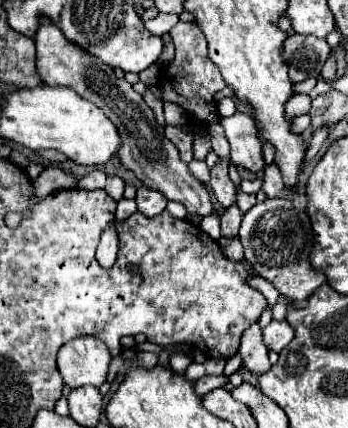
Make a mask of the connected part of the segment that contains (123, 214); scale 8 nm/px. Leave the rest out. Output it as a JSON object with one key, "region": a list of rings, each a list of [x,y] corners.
{"region":[[[121,199],[121,201],[117,203],[117,219],[119,219],[119,221],[127,219],[127,217],[129,217],[129,215],[133,215],[135,211],[137,211],[137,207],[135,207],[135,201]]]}

